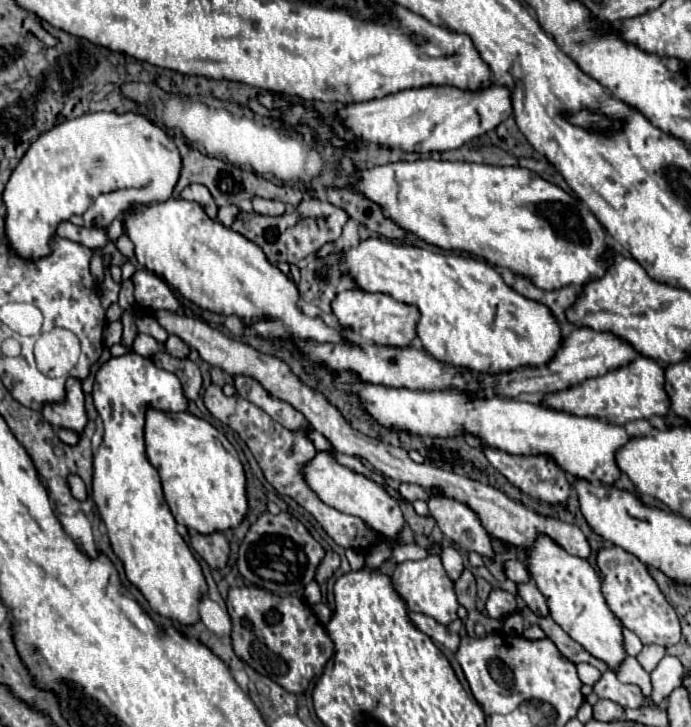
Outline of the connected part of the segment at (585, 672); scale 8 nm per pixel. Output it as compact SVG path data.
M578 664L578 676L584 684L592 686L600 678L600 672L592 664Z

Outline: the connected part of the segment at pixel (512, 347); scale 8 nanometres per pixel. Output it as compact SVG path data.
M368 238L356 248L344 252L344 264L356 278L358 288L366 292L384 292L398 302L418 306L422 314L418 322L418 338L422 340L424 350L444 364L468 368L480 374L500 374L502 370L518 370L518 366L542 366L542 362L550 362L554 350L558 350L558 342L562 342L560 324L554 314L550 314L550 308L528 300L514 288L506 286L502 276L484 260Z

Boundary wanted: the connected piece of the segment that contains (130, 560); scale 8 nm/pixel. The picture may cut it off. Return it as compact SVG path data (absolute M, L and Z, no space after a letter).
M128 352L124 356L110 358L108 362L100 366L100 370L96 372L92 396L94 396L96 410L104 420L104 440L98 452L94 454L94 486L92 486L94 492L92 496L96 502L98 514L106 526L112 550L124 566L128 582L142 592L142 596L148 600L150 608L158 616L192 626L200 622L198 606L200 606L200 600L208 594L208 584L204 580L198 560L192 556L184 538L176 532L176 520L170 514L170 508L166 506L162 486L160 486L160 476L156 470L152 470L152 464L148 462L146 450L144 450L144 412L146 408L152 406L162 412L184 412L188 406L188 400L182 392L182 386L172 372L158 368L150 358L144 358L136 352Z

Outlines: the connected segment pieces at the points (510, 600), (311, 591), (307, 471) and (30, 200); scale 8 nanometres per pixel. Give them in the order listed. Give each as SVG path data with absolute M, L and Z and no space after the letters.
M494 588L490 592L490 598L488 598L488 604L486 604L486 610L490 614L490 618L496 618L496 620L502 620L510 614L514 614L518 610L518 604L516 604L516 598L502 590L502 588Z
M313 580L305 587L303 596L308 604L316 604L318 602L321 602L321 591L316 580Z
M318 452L314 456L314 460L310 460L304 466L304 478L308 482L308 486L318 494L318 498L322 502L326 502L328 506L344 512L344 514L352 514L358 516L366 522L366 526L370 526L374 532L396 540L402 526L404 526L404 516L400 510L400 504L374 480L352 472L346 466L340 466L332 454L328 452Z
M98 112L66 120L54 126L54 130L42 134L42 138L38 138L30 146L30 150L24 154L6 184L4 204L8 242L18 256L38 260L50 254L48 242L60 222L68 220L72 224L86 224L86 228L92 228L96 220L96 228L108 228L114 218L130 212L132 208L142 208L154 202L168 200L178 182L180 170L182 158L172 138L142 114Z

